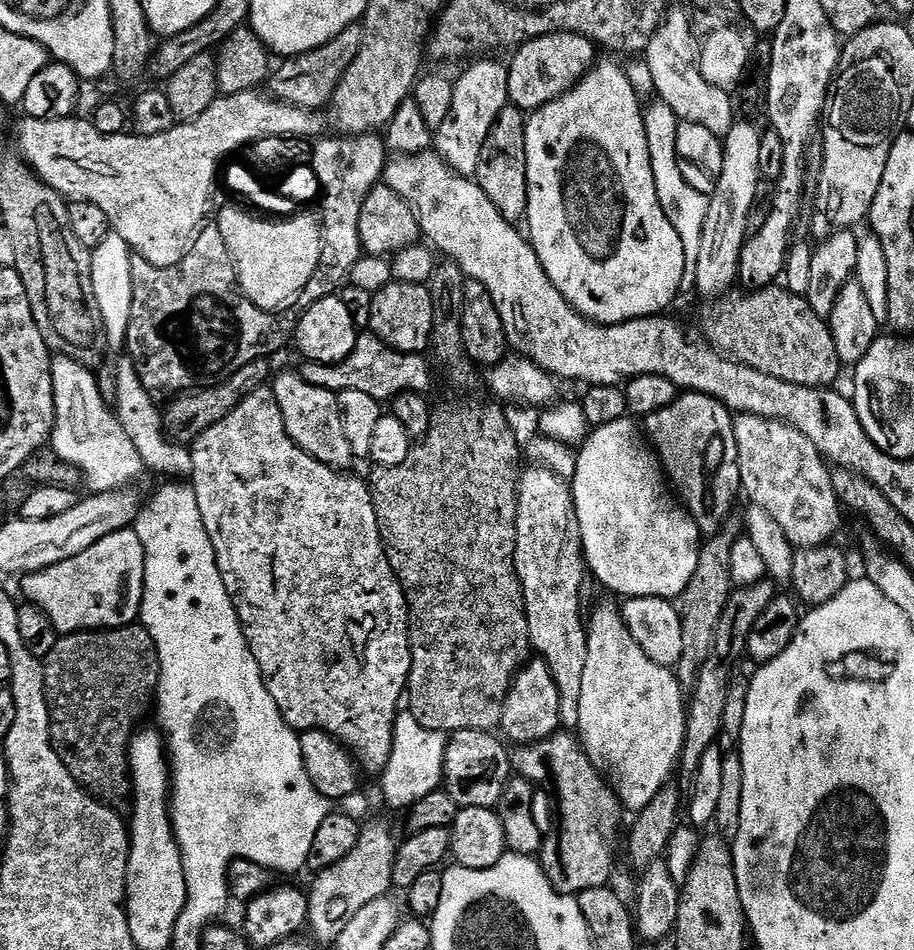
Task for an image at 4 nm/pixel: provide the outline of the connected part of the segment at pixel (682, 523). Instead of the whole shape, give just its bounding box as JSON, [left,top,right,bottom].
[570,419,702,601]

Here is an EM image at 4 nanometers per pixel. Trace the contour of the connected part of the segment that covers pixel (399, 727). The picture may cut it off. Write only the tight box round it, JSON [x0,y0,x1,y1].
[379,710,448,809]

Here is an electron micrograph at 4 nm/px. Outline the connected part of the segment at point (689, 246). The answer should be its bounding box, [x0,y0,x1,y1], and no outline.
[644,102,709,286]

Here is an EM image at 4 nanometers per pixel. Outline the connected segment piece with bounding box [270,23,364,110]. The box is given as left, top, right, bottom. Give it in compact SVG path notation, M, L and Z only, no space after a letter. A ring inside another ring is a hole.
M359 23L350 25L342 34L330 38L322 46L314 50L302 53L301 56L289 56L283 61L284 64L275 69L270 76L271 95L277 100L283 100L285 104L292 104L296 108L306 108L309 110L320 110L331 101L334 90L338 82L342 80L342 74L354 62L358 56L358 50L362 50L362 38L364 29Z

